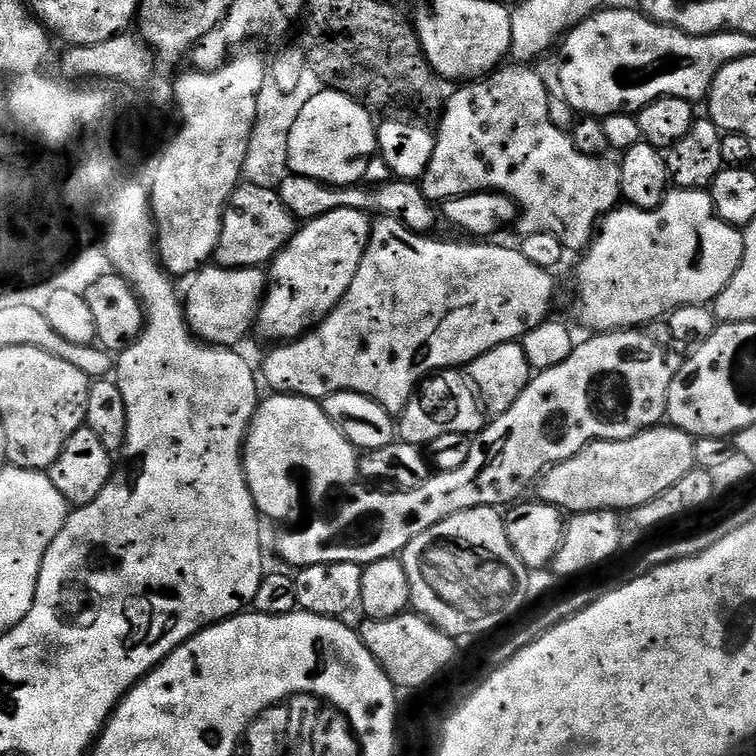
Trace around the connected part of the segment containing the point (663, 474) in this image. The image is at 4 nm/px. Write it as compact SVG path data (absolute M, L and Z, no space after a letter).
M671 426L648 428L645 432L634 434L625 440L595 440L587 444L574 458L553 464L534 484L534 492L546 504L563 510L568 514L577 512L607 512L609 510L633 510L650 503L676 482L686 476L687 472L697 467L696 440L690 434Z

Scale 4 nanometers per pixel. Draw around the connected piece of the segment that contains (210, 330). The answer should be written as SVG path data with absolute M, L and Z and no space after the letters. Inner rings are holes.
M208 264L195 273L189 283L187 292L184 292L185 320L193 335L216 347L236 348L247 332L253 331L270 276L263 267L226 268Z

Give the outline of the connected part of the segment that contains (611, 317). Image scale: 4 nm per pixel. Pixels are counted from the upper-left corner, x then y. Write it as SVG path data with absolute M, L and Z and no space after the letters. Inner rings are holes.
M672 190L665 196L664 201L657 208L634 208L631 206L617 206L601 219L598 231L592 237L592 243L583 249L580 261L576 264L576 316L592 328L593 333L610 332L621 328L639 328L652 321L661 319L672 312L675 308L685 308L688 304L703 304L716 299L722 290L726 290L726 282L734 278L734 270L742 262L742 238L743 231L737 225L727 224L725 220L716 214L716 207L712 205L712 197L704 190Z

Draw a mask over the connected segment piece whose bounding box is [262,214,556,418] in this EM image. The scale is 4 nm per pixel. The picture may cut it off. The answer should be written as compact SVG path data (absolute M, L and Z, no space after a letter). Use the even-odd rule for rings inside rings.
M377 215L375 219L372 220L372 233L370 234L370 238L368 239L368 245L366 246L366 250L362 254L362 262L358 266L358 274L354 274L354 282L350 282L350 290L346 290L346 294L340 301L338 302L338 306L329 314L329 316L322 321L321 324L316 325L315 328L310 332L305 332L303 336L299 336L297 340L289 340L287 342L277 343L275 346L269 347L272 348L268 353L264 356L264 376L262 372L262 380L269 384L271 391L276 394L283 394L285 396L305 396L306 398L310 398L311 400L315 400L317 402L322 402L328 397L330 394L334 394L335 392L357 392L358 394L362 394L363 396L368 396L374 402L378 402L382 407L387 410L392 417L399 417L400 411L404 409L406 406L406 402L410 402L410 398L416 393L417 386L420 385L420 381L424 379L425 376L433 373L439 372L442 368L454 368L459 369L461 366L467 366L472 363L474 358L478 358L482 354L486 354L486 350L494 350L494 346L502 346L503 344L510 344L516 341L519 341L524 337L526 333L530 330L534 330L534 326L538 326L542 323L542 321L549 319L550 313L548 312L552 308L552 299L556 296L556 280L551 271L547 268L543 268L542 266L534 266L534 262L529 262L528 259L524 255L521 254L519 247L512 246L512 248L507 248L504 244L484 244L488 242L472 242L476 244L451 244L448 240L428 240L427 235L412 232L404 225L402 222L398 222L394 218L390 218L389 216Z

